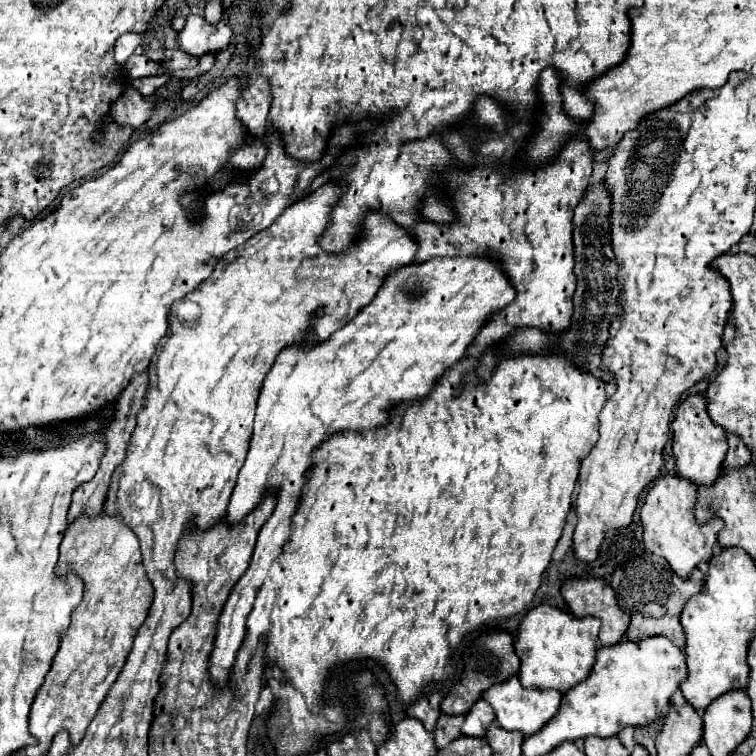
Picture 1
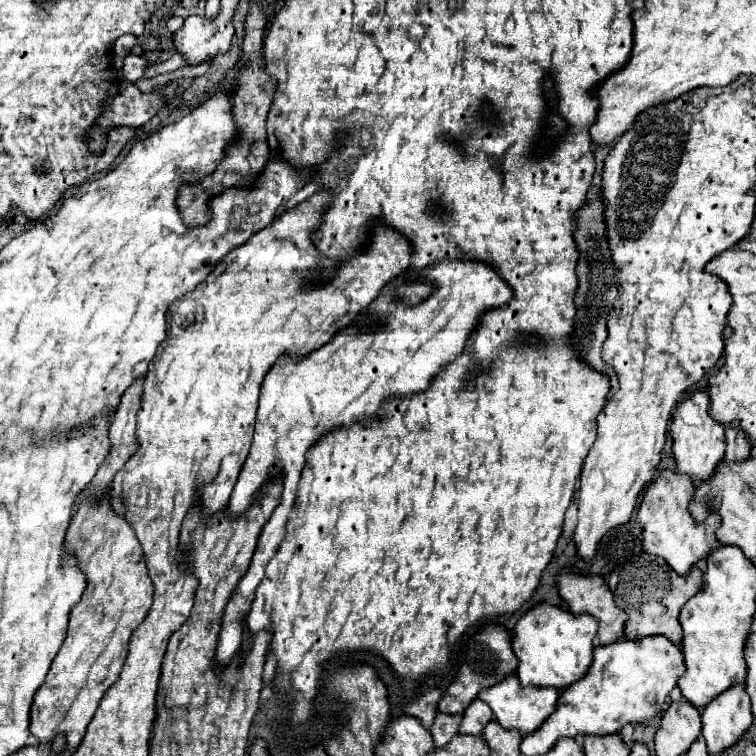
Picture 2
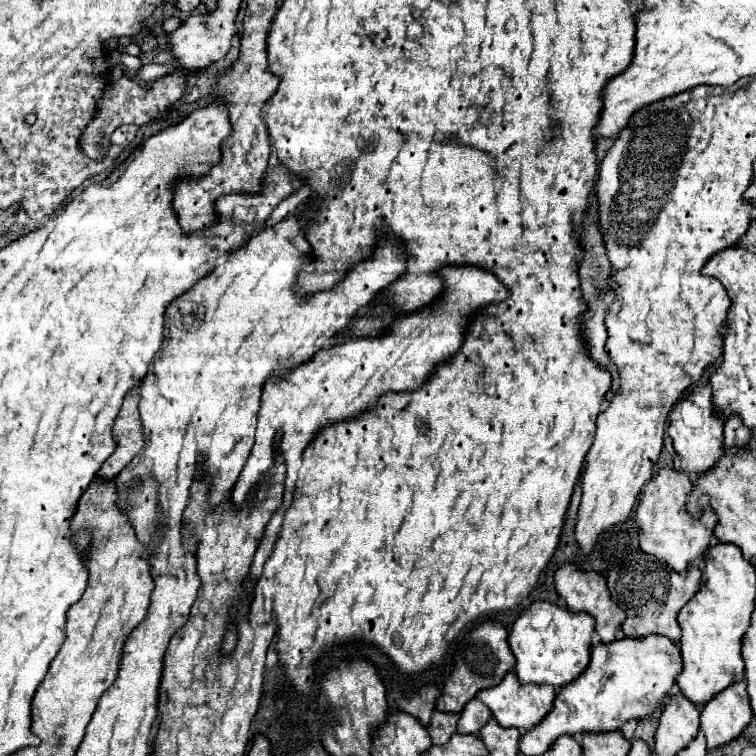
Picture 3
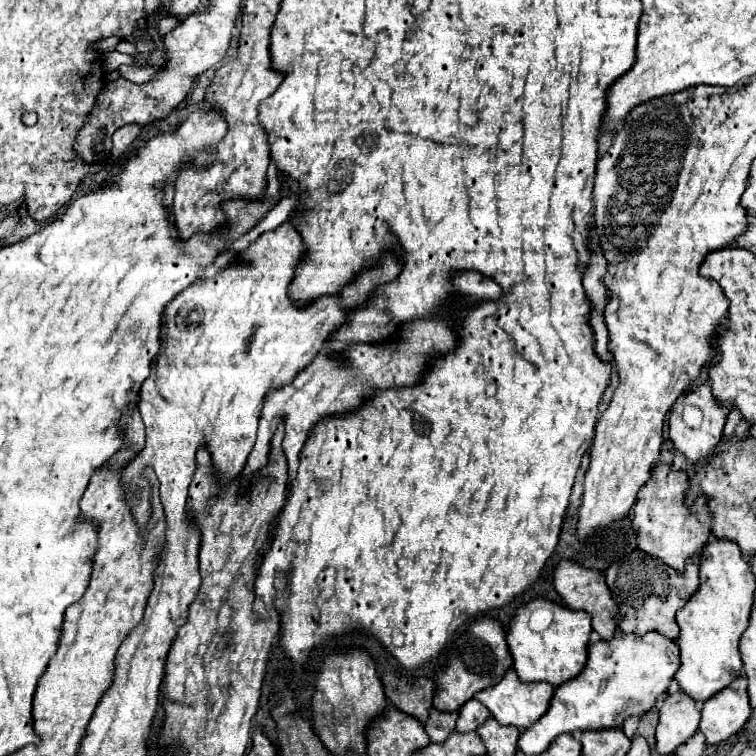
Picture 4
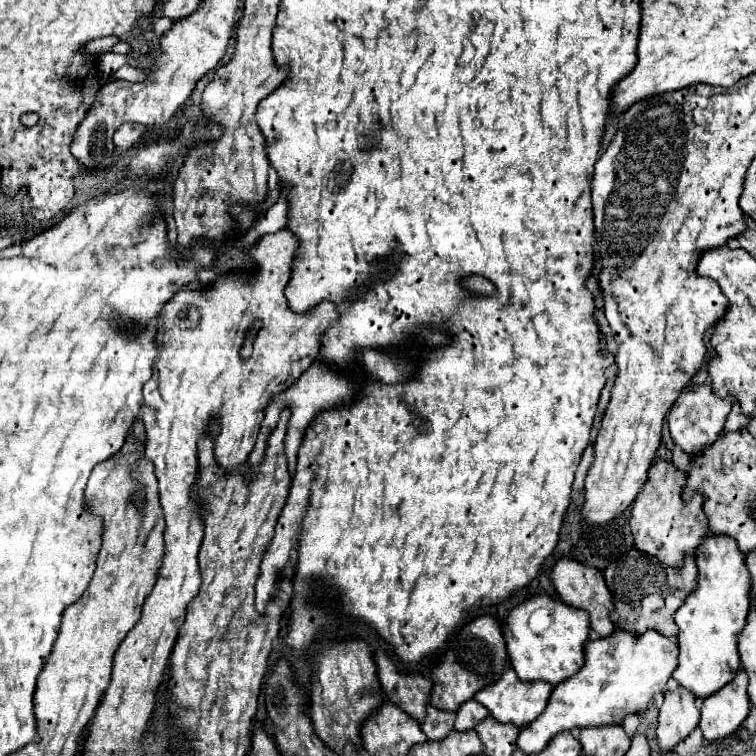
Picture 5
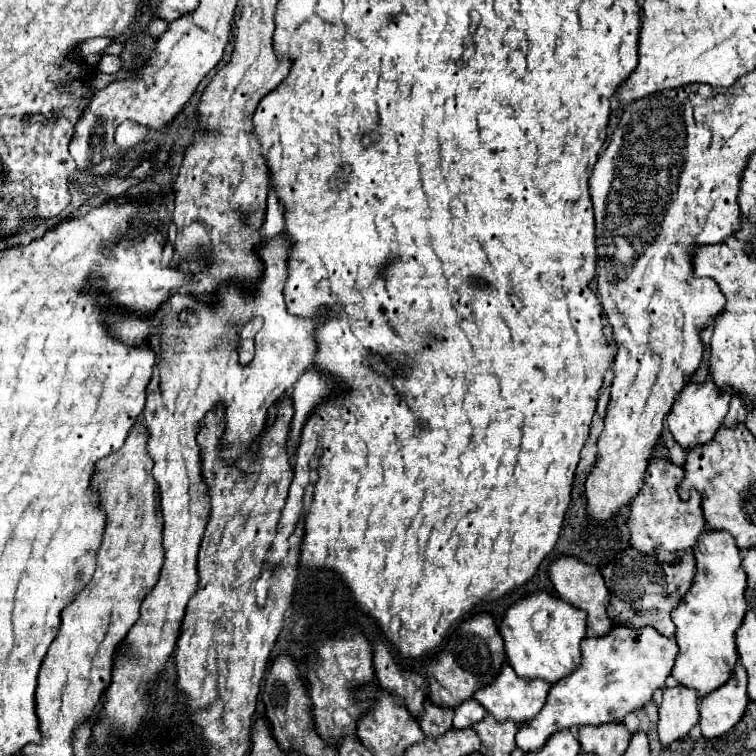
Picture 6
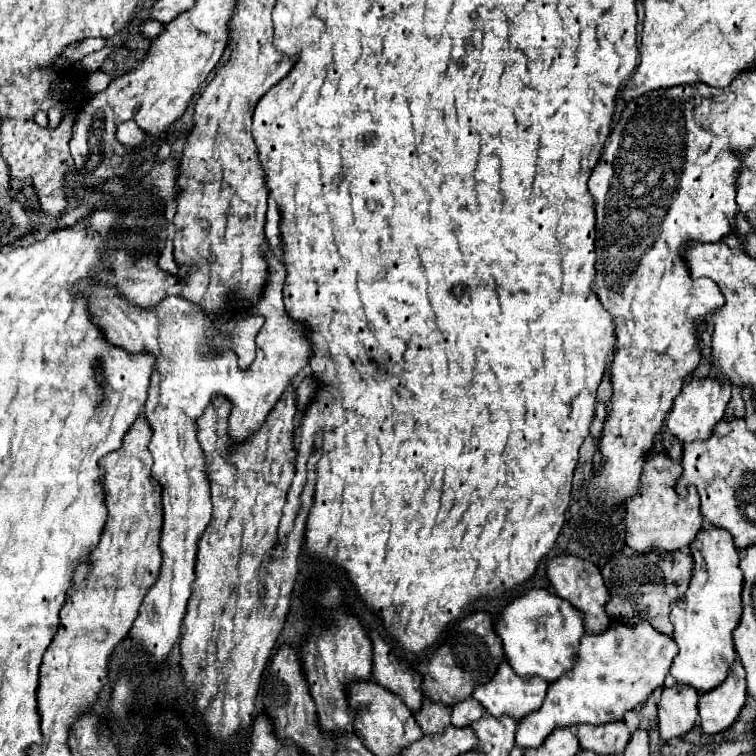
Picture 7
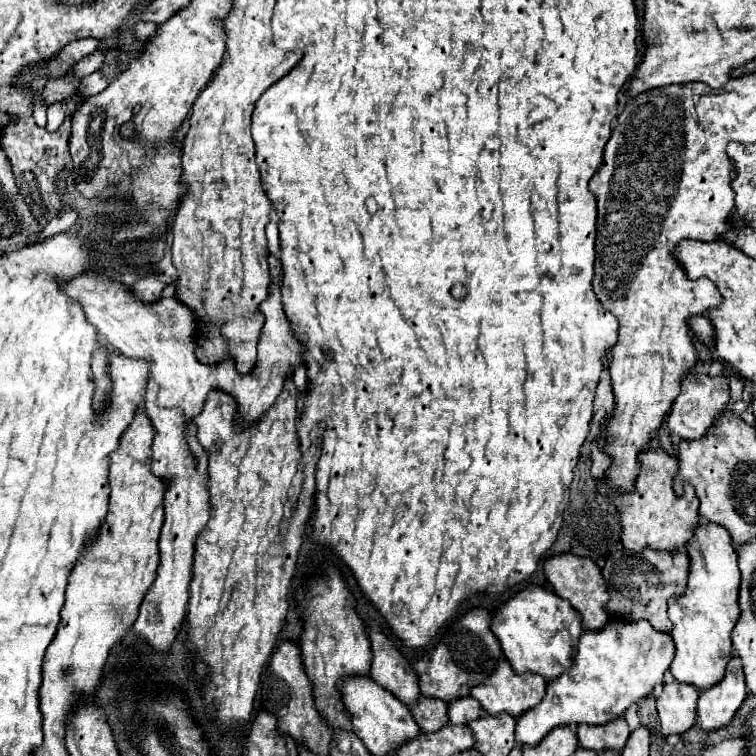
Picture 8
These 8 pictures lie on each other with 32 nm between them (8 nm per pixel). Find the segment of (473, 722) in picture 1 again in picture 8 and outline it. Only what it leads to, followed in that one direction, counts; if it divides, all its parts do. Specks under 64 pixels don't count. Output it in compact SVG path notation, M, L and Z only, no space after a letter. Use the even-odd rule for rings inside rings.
M472 696L454 700L454 702L448 704L448 720L450 720L450 724L468 724L468 722L480 718L480 714L482 714L482 708Z

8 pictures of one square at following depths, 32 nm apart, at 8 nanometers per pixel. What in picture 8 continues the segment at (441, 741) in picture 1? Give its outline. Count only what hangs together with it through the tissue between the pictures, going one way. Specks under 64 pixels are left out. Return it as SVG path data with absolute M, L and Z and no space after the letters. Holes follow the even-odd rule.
M420 696L414 706L408 706L408 710L412 712L422 732L438 732L444 724L448 724L446 702L442 700Z

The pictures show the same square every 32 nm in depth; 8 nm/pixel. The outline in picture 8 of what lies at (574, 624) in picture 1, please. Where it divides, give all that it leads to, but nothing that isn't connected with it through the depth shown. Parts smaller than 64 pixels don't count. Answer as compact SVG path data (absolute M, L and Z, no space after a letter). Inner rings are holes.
M528 586L498 606L490 630L498 638L504 656L516 672L532 672L552 680L572 666L578 638L582 634L582 622L580 614L554 592L548 592L542 586Z

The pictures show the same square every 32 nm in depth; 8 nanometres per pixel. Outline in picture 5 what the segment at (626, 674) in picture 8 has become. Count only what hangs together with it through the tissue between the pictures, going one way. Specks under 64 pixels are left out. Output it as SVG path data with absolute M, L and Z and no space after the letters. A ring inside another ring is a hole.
M616 628L612 636L588 640L584 644L584 664L568 680L562 680L552 688L552 696L544 712L536 722L520 730L516 746L524 754L536 754L546 748L546 744L558 732L586 726L608 726L622 724L626 714L636 714L646 710L656 692L666 690L666 682L676 670L678 644L674 638L666 638L656 630L646 630L644 634L626 632Z

